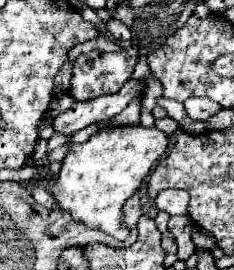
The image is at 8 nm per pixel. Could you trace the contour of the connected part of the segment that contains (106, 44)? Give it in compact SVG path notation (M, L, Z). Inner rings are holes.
M99 32L99 36L93 38L91 42L85 42L85 44L79 44L79 46L71 48L71 52L69 52L69 60L73 62L79 54L89 52L89 50L121 50L121 48L119 48L115 42L109 42L109 40Z

